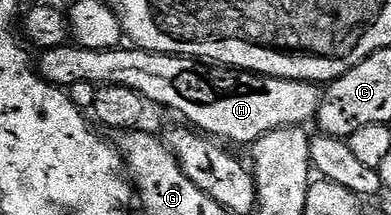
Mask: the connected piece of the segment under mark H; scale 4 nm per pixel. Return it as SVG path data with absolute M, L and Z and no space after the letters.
M78 45L49 49L38 56L37 70L47 83L64 89L77 85L77 81L89 81L104 87L128 87L142 95L148 104L160 103L161 106L168 107L169 110L184 115L192 128L228 144L250 145L273 129L310 124L310 119L312 122L318 116L323 100L323 91L314 83L252 75L250 71L208 65L181 55L159 55L156 51L138 49L123 50L98 51Z

